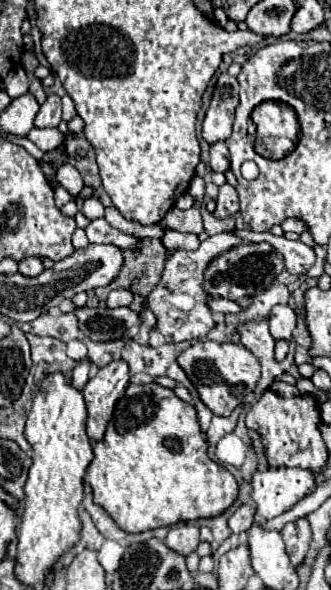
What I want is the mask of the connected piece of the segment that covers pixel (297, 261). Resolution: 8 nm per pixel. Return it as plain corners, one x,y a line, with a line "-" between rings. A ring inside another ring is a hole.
241,231
239,235
241,235
243,239
247,239
247,241
253,241
253,243
263,243
263,241
271,243
271,245
275,247
275,251
283,255
283,259
285,259
285,269
287,269
289,273
293,273
293,275
303,275
303,273
307,273
307,269
315,263
315,251
313,251
309,245
301,243
299,239
297,239
297,241
289,241
289,239
285,239
285,237
275,237
275,235
271,235
269,231
265,231
265,233

